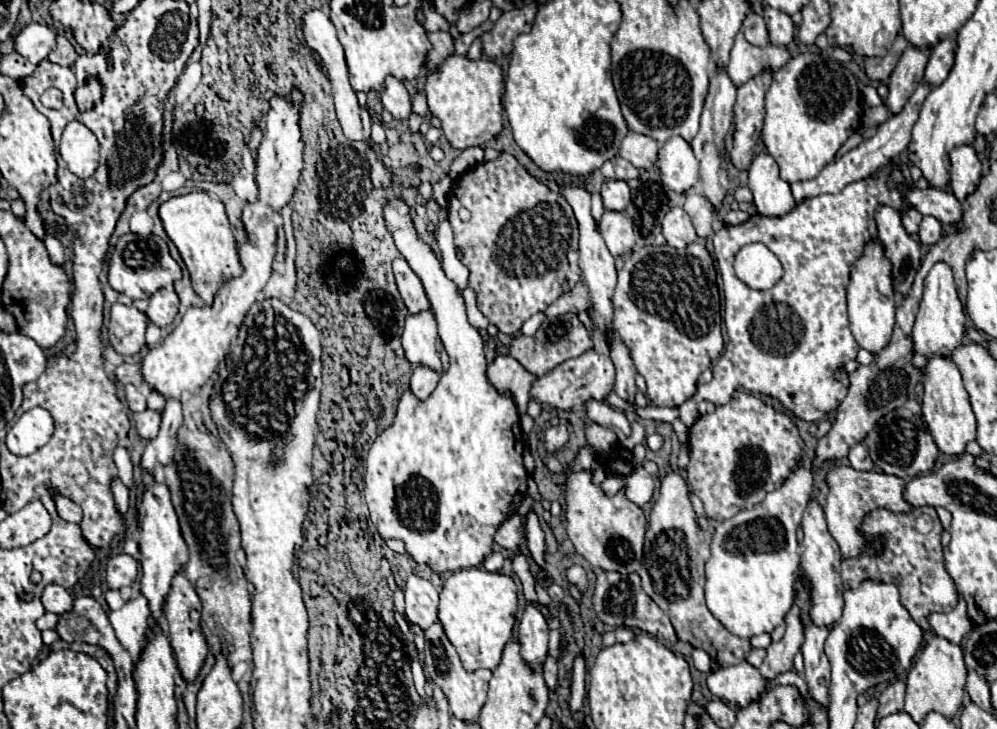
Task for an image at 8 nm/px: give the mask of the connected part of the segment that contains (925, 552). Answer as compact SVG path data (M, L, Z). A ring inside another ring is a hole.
M931 506L917 508L913 514L897 514L885 508L877 508L869 512L861 526L867 540L873 540L877 534L885 536L885 550L883 556L873 556L871 548L867 546L865 552L859 558L845 560L841 564L841 578L843 582L851 586L859 586L863 578L879 578L879 582L891 582L899 588L901 602L909 610L911 618L927 632L931 632L927 616L933 612L951 612L957 606L957 588L953 578L945 570L945 558L943 558L943 546L941 546L941 522ZM921 514L929 514L933 518L933 530L927 534L921 534L915 530L915 520Z

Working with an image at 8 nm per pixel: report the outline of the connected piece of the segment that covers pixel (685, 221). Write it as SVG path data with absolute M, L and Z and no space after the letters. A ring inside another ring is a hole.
M675 206L665 214L665 218L663 218L663 236L667 238L667 244L673 246L673 248L685 248L687 244L697 240L691 218L683 208Z

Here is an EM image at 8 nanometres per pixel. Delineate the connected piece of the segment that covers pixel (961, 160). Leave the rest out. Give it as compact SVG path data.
M959 146L951 154L951 190L959 200L973 194L981 182L981 160L973 146Z

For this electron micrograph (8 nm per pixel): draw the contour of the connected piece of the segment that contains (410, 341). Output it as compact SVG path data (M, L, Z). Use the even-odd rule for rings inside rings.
M421 312L409 316L403 330L403 350L411 364L427 366L435 372L441 372L441 352L443 344L437 334L437 324L433 312Z

